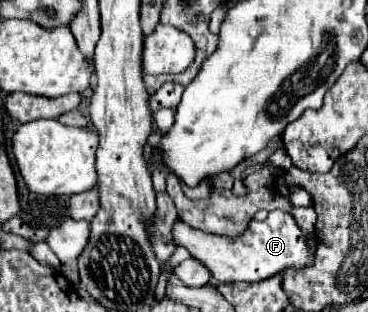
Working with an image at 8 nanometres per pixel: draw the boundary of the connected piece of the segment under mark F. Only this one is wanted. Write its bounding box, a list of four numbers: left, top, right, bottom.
[172,209,314,283]

